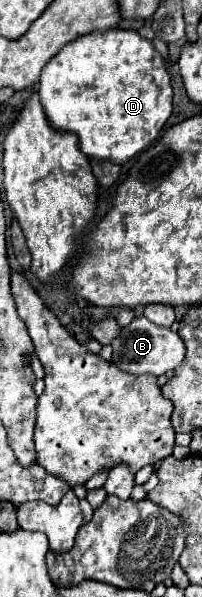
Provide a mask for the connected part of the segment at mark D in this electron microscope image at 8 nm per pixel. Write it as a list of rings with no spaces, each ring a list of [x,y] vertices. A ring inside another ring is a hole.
[[[92,30],[78,40],[66,44],[42,70],[40,100],[46,116],[56,130],[74,132],[80,138],[80,148],[86,156],[96,160],[110,160],[114,164],[128,162],[134,154],[146,150],[164,128],[172,114],[172,84],[166,70],[166,60],[154,44],[142,38],[136,30]]]

